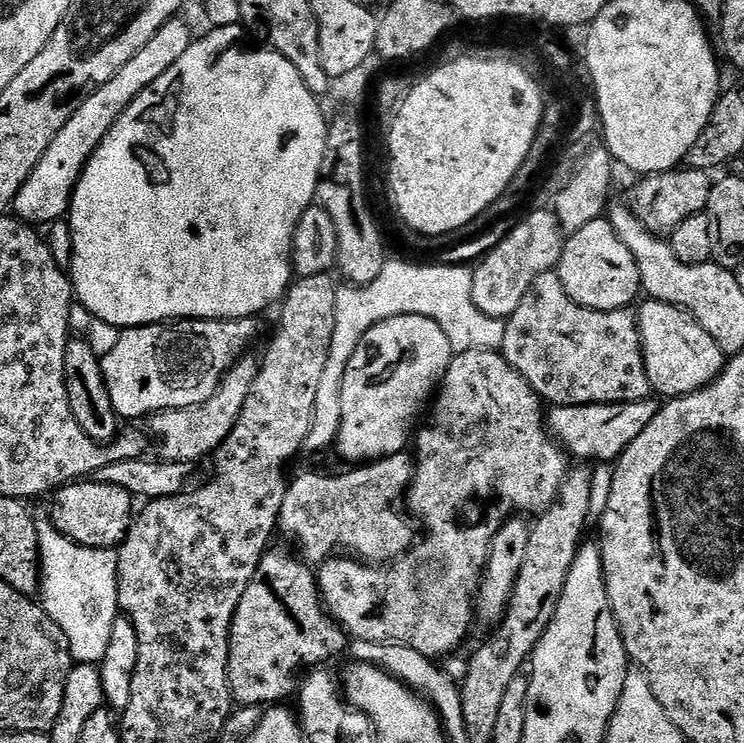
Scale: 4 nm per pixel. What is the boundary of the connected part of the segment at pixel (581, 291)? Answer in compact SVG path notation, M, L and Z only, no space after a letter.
M607 218L589 222L586 226L582 226L582 230L571 233L564 241L562 258L554 270L562 278L562 286L566 286L566 294L570 294L570 298L574 298L574 302L578 302L578 306L586 306L590 310L609 312L629 307L633 303L631 300L636 295L639 297L642 292L638 262L634 258L634 254L630 254L630 250L626 248L626 242L622 242L622 238L618 238L612 221Z

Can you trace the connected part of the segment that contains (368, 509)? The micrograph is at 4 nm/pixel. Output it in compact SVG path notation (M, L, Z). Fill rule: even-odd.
M402 451L353 468L356 468L353 472L344 472L341 476L319 476L316 472L304 472L288 485L278 528L281 533L285 532L288 536L297 536L300 539L300 544L304 547L303 559L309 565L323 564L335 553L332 551L339 544L344 544L348 551L345 553L353 557L363 558L368 562L391 562L409 551L417 539L409 513L402 510L402 501L408 487L412 485L412 475L416 473L413 457L407 451Z

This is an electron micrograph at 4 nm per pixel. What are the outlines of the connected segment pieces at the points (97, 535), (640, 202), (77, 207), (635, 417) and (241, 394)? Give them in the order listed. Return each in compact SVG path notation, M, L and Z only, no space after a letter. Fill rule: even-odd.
M85 478L63 485L56 489L51 500L52 513L50 513L50 519L53 526L64 536L91 548L119 549L125 538L128 537L129 528L134 523L134 508L132 512L134 498L132 495L126 490L122 490L122 486L110 486L106 482L98 482L95 478Z
M681 166L672 169L670 172L653 172L645 175L644 180L636 188L636 193L630 199L631 207L634 209L636 216L642 222L642 226L646 226L646 230L650 230L656 236L661 238L671 237L674 230L678 230L678 226L682 226L682 222L686 222L686 218L690 218L694 214L705 211L710 202L710 190L714 183L713 177L708 177L709 173L703 168L689 168Z
M237 23L228 25L225 28L213 27L208 30L208 33L201 40L200 37L193 39L192 45L186 50L186 54L182 54L182 58L178 58L178 62L174 62L174 66L170 66L170 70L166 70L166 74L162 74L162 78L158 78L158 82L154 82L149 88L142 90L142 94L138 94L138 98L134 98L134 102L114 122L114 126L108 131L106 138L102 138L98 150L94 150L90 162L84 168L84 173L80 175L80 181L76 183L76 189L72 195L72 207L66 217L66 224L72 227L72 268L70 267L72 290L79 307L81 304L89 312L85 312L89 317L102 322L110 322L110 326L121 330L137 328L143 324L158 324L177 320L241 320L247 316L256 318L261 315L259 312L266 311L275 300L276 303L283 301L285 292L293 283L292 239L302 214L316 200L316 187L320 181L320 171L326 154L329 121L324 120L324 112L320 109L321 101L312 92L310 85L302 78L302 74L298 74L296 67L285 56L277 52L271 50L251 52L250 49L243 48L240 45L240 39L245 39L245 36L246 33L243 27Z
M649 398L634 402L618 402L617 404L562 404L552 406L547 409L546 423L548 431L573 457L575 457L574 455L581 456L584 459L581 461L584 462L588 462L588 459L592 459L592 462L615 462L628 449L630 442L634 442L634 438L638 438L638 434L642 434L642 430L646 430L646 426L650 426L650 422L654 422L654 418L660 413L661 405L655 404L654 401L655 399Z
M245 354L240 357L238 363L234 365L234 367L229 370L228 373L225 374L224 379L221 380L220 385L218 386L218 390L209 400L206 402L202 402L198 406L194 406L193 408L175 408L174 410L170 410L169 412L157 412L155 415L151 417L150 423L152 423L152 432L151 435L154 437L156 435L156 440L160 443L160 452L159 455L163 457L165 460L187 460L189 462L197 462L196 460L200 460L203 456L211 457L213 453L215 453L217 448L222 446L222 442L232 433L234 430L234 426L238 422L238 414L242 414L242 406L246 406L246 398L250 394L250 386L254 386L254 378L258 378L258 374L260 373L260 360L257 357L252 357L252 354Z

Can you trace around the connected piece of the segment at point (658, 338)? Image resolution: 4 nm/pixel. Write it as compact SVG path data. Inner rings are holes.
M645 299L643 303L638 308L640 341L644 346L646 372L653 393L661 392L664 398L675 398L715 384L726 363L718 342L714 342L714 338L710 338L710 334L706 334L706 330L702 330L698 321L685 309L657 300Z

